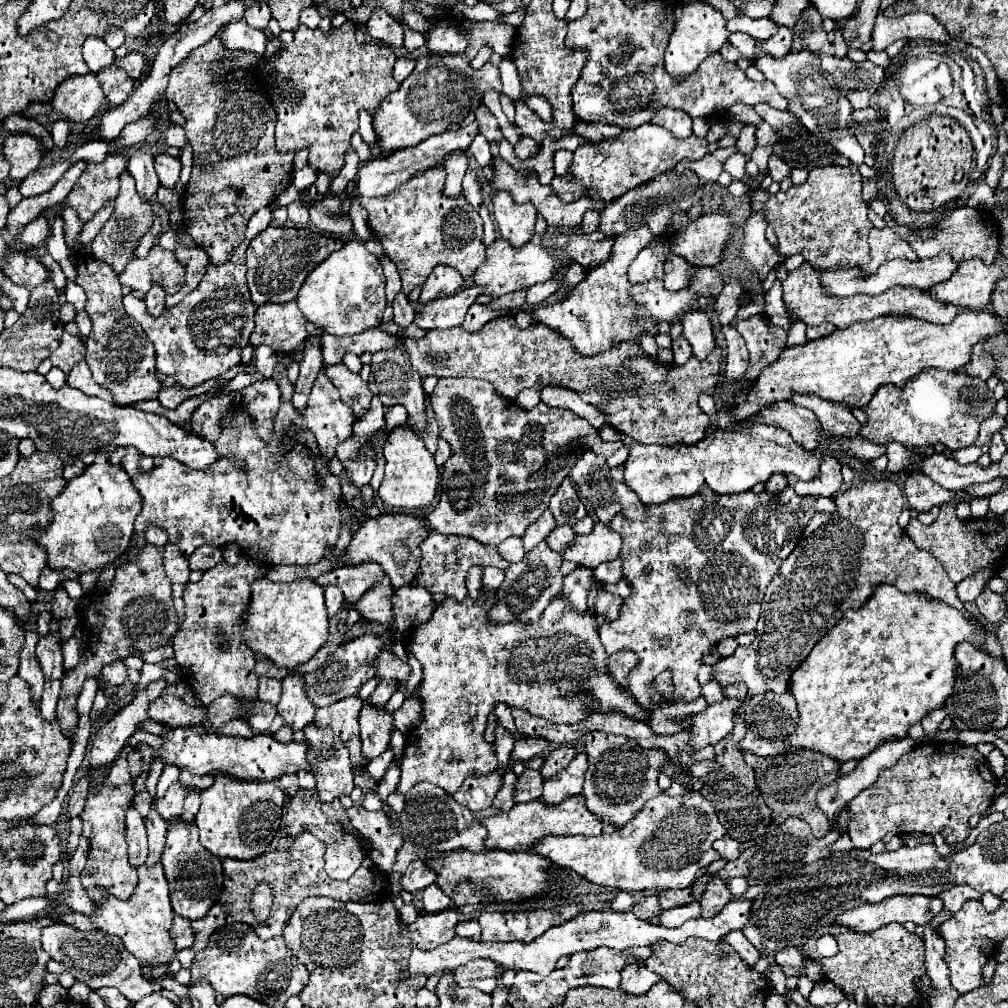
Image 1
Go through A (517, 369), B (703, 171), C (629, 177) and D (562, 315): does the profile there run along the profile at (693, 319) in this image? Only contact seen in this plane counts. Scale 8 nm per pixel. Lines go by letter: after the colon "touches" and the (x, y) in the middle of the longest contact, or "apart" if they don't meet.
A: touches (700, 358)
B: apart
C: apart
D: touches (687, 311)

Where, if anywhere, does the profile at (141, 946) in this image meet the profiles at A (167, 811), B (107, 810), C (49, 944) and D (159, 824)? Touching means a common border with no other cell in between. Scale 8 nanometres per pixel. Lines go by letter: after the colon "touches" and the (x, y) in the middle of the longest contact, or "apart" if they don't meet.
A: apart
B: touches (120, 898)
C: touches (123, 945)
D: touches (153, 863)

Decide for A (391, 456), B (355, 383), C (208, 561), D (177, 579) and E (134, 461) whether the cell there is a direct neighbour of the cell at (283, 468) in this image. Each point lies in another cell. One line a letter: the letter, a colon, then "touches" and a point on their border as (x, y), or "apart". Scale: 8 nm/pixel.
A: apart
B: touches (339, 392)
C: touches (204, 544)
D: touches (178, 549)
E: touches (143, 473)

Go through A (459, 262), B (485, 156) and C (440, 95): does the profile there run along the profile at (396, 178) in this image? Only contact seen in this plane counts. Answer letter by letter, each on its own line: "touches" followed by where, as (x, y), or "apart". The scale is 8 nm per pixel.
A: touches (401, 183)
B: touches (471, 142)
C: touches (425, 139)

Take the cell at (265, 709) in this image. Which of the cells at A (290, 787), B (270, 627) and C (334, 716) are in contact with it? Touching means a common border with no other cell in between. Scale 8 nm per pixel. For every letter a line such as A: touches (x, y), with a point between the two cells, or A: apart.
A: apart
B: apart
C: apart

